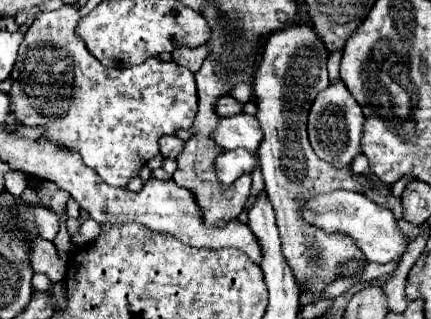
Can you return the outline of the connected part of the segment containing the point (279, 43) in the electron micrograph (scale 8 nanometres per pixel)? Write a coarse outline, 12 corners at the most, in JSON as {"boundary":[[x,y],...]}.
{"boundary":[[310,25],[270,33],[254,71],[258,149],[282,255],[322,299],[364,263],[302,199],[372,181],[316,157],[306,117],[330,83]]}

